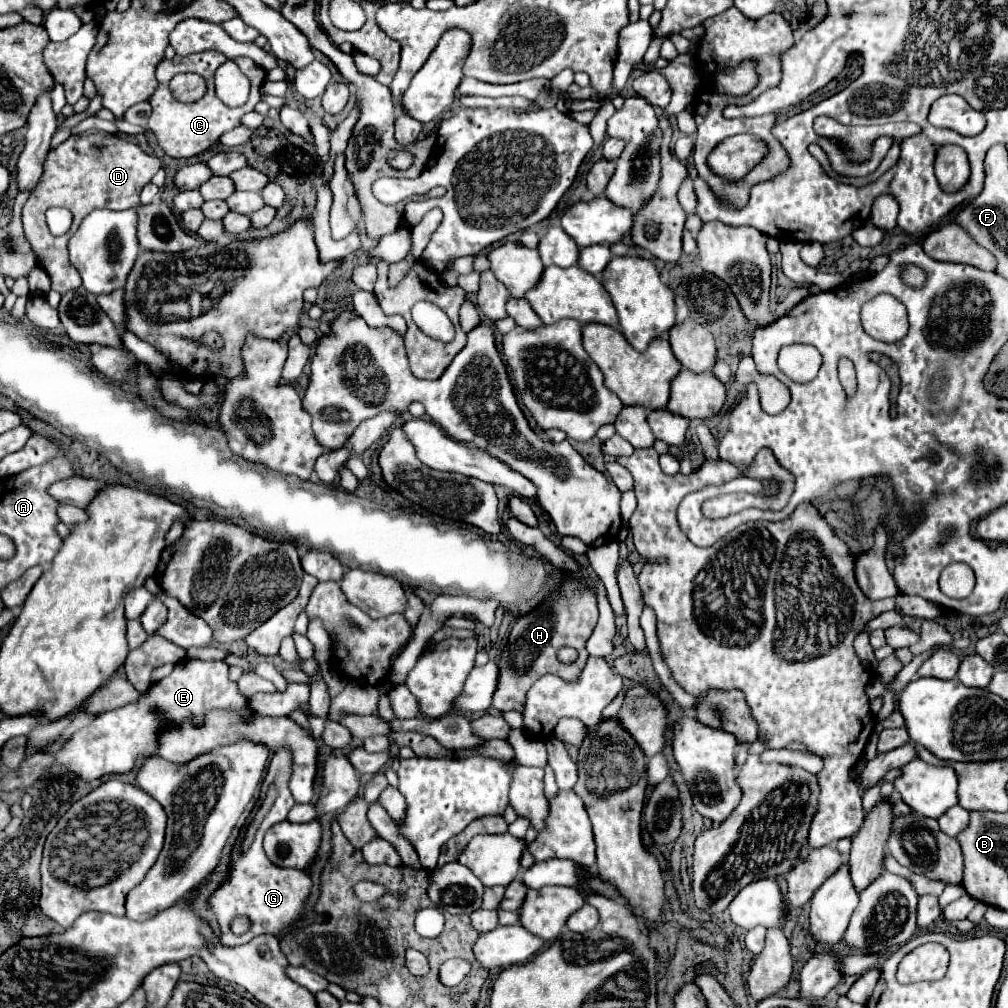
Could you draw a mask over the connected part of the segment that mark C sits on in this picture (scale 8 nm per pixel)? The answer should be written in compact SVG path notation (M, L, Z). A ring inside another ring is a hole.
M203 51L203 53L197 53L197 55L189 55L185 61L187 63L177 63L175 60L163 59L159 63L157 79L159 79L161 89L155 91L155 95L151 97L153 115L151 115L149 125L147 125L147 129L155 135L155 141L163 149L163 153L169 155L169 157L177 157L177 159L187 159L187 157L199 155L201 151L211 147L215 141L219 141L223 133L227 133L227 131L231 131L235 127L241 127L241 117L245 113L253 111L253 107L259 103L259 99L261 99L259 89L261 89L261 83L265 81L265 71L261 67L257 67L251 59L237 57L235 63L239 65L239 69L251 81L251 93L249 93L249 101L243 107L231 109L215 95L215 71L227 61L227 57L223 53L219 53L219 51ZM183 71L193 71L193 73L199 73L199 75L203 75L207 79L207 95L201 101L191 103L191 105L183 105L183 103L173 101L171 91L169 91L169 81L173 78L173 75L183 73Z

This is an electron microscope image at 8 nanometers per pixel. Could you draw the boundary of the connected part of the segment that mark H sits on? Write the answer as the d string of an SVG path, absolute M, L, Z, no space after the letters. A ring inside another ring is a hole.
M509 519L507 523L509 535L519 541L525 547L531 547L539 557L547 559L553 567L557 567L563 573L561 587L545 597L533 611L519 615L513 623L513 629L507 637L507 645L503 649L509 649L509 653L501 653L499 657L499 681L497 691L493 695L493 707L497 711L523 711L525 707L525 693L529 687L543 677L545 673L555 673L561 679L567 679L569 683L573 679L581 677L581 667L585 667L589 653L585 649L587 639L593 633L593 627L597 623L597 601L595 593L583 579L577 563L573 557L569 557L561 547L557 547L551 539L547 539L541 529L527 527L525 523L517 519ZM559 647L573 647L579 651L579 659L573 665L563 665L557 661L557 649Z

